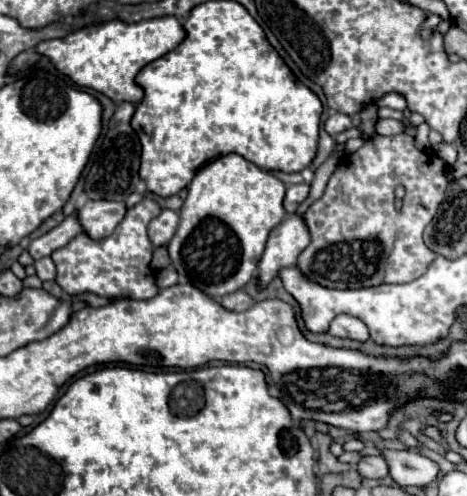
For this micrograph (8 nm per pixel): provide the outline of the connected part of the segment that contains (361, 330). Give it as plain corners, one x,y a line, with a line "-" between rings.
337,315
329,327
329,333
333,337
351,339
351,341
359,341
359,343
369,341
369,331
367,331
365,323
351,315

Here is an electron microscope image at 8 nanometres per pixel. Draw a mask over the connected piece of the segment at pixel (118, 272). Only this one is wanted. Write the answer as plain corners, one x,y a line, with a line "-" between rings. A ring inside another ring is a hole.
143,199
133,209
127,211
123,221
115,231
101,239
91,241
87,235
77,235
65,247
51,253
51,259
57,265
57,283
59,287
75,297
81,293
95,293
101,297
131,297
131,299
151,299
157,295
155,275
149,269
153,245
147,237
147,225
161,213
161,207
153,199

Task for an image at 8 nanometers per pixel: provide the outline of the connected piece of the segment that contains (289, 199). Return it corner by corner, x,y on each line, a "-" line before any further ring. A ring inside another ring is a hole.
299,183
299,185
289,185
287,187
287,195
285,195
285,201
283,201
283,207
285,211
291,215
295,213
295,209
299,207
299,203
303,203
309,195
309,185
305,183

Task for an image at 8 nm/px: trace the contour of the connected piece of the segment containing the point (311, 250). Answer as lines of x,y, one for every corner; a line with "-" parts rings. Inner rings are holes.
399,133
393,137
375,135
367,139
361,149
341,159
327,183
323,197
315,201
303,215
311,243
299,255
297,267
309,281
329,289
361,289
381,283
409,283
419,279
435,259
435,253
423,243
421,235
445,197
445,189
449,185
447,181
447,165
431,151
429,155
425,151
417,151
413,137
-
397,185
405,187
405,197
399,209
395,205

